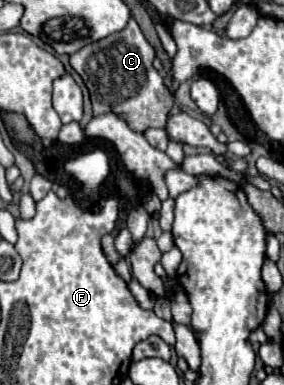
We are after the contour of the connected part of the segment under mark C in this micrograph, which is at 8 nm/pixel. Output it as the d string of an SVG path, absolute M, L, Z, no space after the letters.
M131 17L127 27L81 47L71 55L71 67L81 75L89 89L93 115L115 113L133 129L143 133L149 127L165 127L167 115L175 103L163 77L153 69L155 51L143 37L137 21Z

